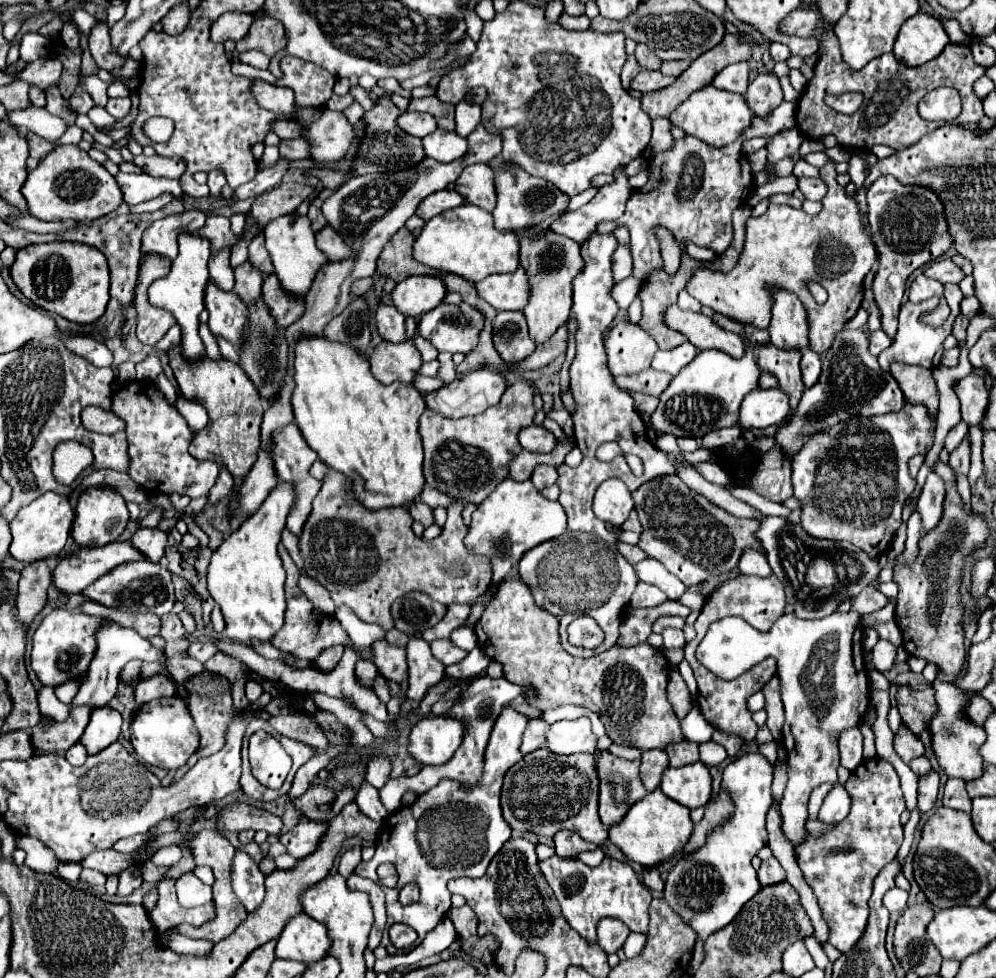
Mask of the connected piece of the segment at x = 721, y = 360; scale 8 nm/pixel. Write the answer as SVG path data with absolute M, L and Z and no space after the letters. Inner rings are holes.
M741 333L745 343L745 353L739 359L729 357L723 351L707 349L699 351L695 359L685 365L685 369L673 377L669 387L659 397L659 405L651 417L651 427L655 431L671 433L675 437L697 437L701 439L711 429L731 427L739 421L739 405L743 397L759 387L761 369L755 361L755 349Z

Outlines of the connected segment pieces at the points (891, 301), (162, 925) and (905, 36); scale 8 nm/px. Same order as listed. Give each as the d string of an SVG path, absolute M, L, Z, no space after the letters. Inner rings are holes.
M891 175L879 177L867 189L869 203L869 233L877 249L879 269L873 279L875 301L881 311L881 329L889 339L897 333L897 317L907 277L931 259L937 259L951 247L951 233L943 217L943 203L937 193L917 185L901 185Z
M175 881L159 883L159 901L157 901L155 909L149 911L149 917L157 929L171 929L171 927L181 925L181 923L191 923L191 925L199 927L205 921L215 917L213 903L193 907L193 909L181 907L177 903L177 895L175 895L173 885L175 885Z
M917 13L907 23L903 23L893 53L897 61L917 67L935 59L947 43L949 37L943 29L943 23L933 15Z

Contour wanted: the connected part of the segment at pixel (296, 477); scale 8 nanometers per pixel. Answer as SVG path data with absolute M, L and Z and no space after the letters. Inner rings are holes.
M295 423L291 425L285 425L283 429L275 429L275 433L271 435L271 445L267 447L269 451L269 457L273 459L273 467L275 467L275 475L279 481L291 481L295 483L297 487L297 507L291 511L289 519L287 519L287 529L293 533L293 535L301 535L301 529L311 513L311 501L313 497L317 495L317 491L321 489L321 481L313 479L309 475L309 467L313 465L313 461L317 459L317 453L311 451L311 447L307 445L307 441L303 439L303 435L299 433L299 427Z

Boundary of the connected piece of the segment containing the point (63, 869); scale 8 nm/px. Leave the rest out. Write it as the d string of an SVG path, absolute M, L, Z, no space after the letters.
M59 863L59 869L57 869L57 875L65 881L77 881L79 879L79 873L81 873L81 863Z

